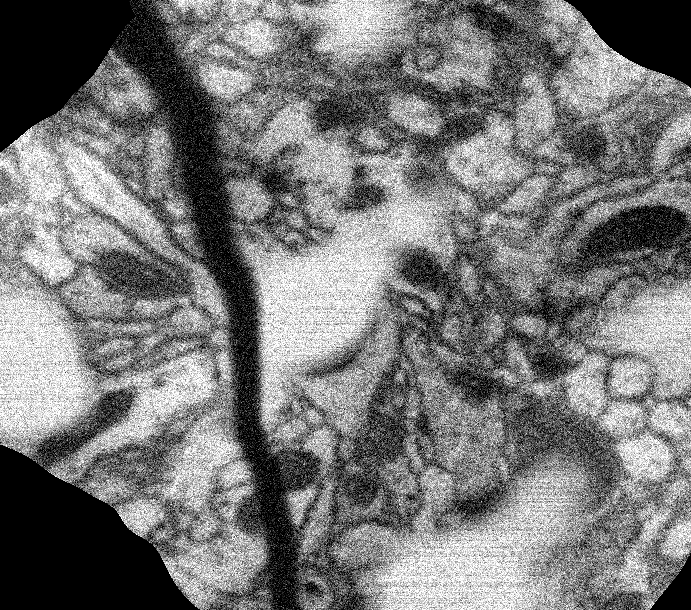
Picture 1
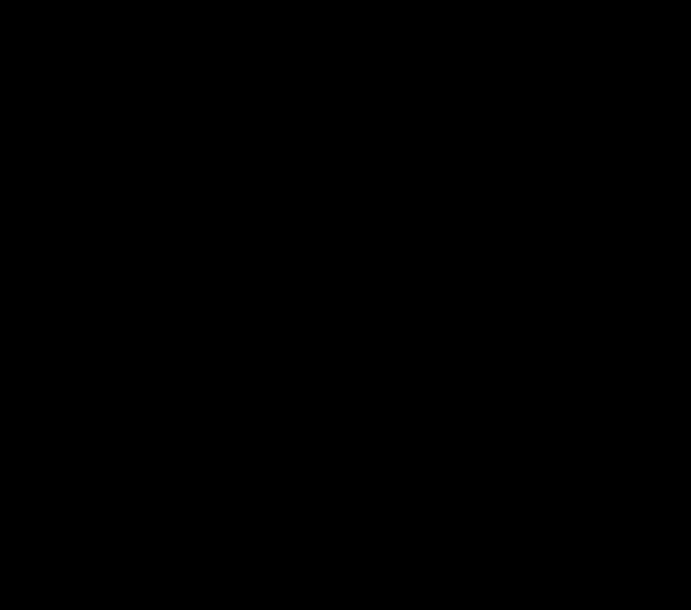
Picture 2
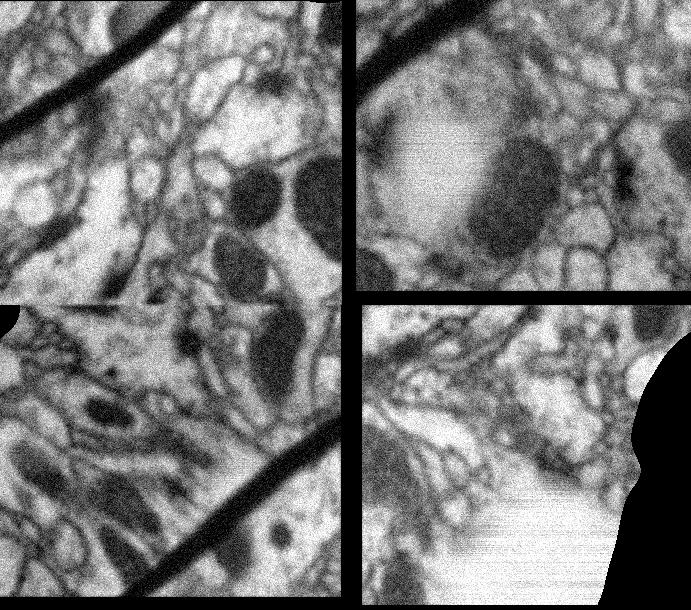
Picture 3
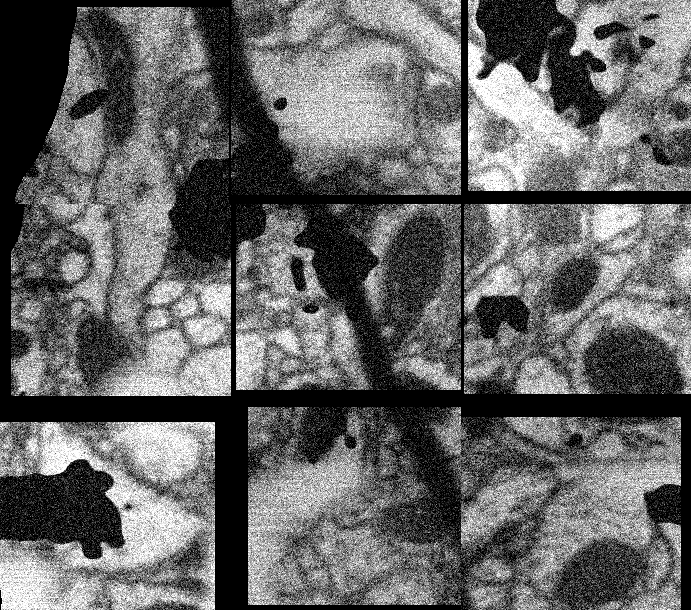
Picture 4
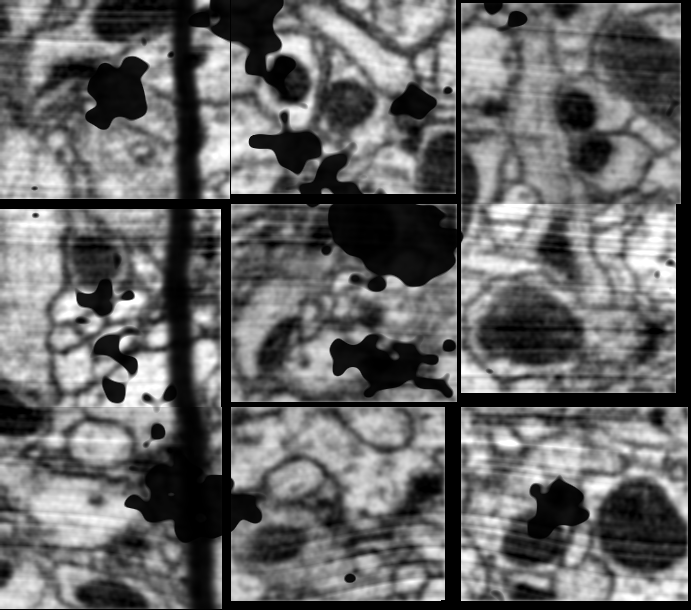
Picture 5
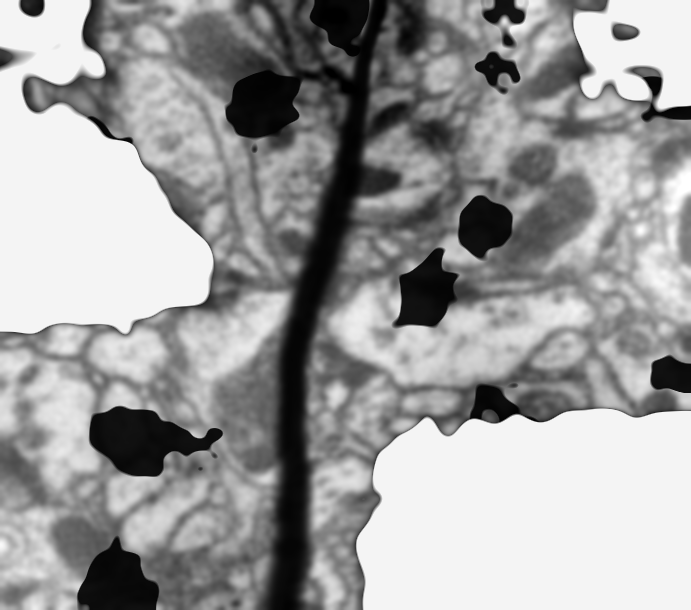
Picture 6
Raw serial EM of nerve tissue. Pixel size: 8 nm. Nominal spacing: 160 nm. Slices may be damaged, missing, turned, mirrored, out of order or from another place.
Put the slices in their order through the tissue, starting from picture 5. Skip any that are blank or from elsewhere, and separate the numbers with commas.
5, 4, 1, 3, 6

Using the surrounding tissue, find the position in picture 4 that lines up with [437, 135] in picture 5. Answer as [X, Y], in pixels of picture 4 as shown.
[539, 149]

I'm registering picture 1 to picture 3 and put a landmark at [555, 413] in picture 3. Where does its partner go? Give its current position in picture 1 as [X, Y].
[504, 50]

